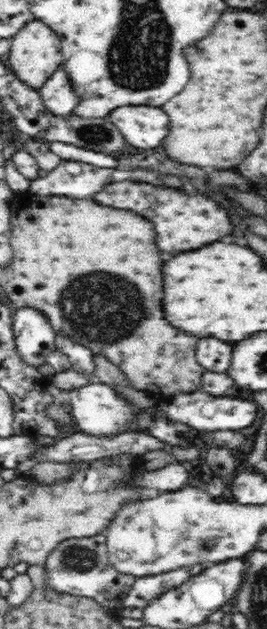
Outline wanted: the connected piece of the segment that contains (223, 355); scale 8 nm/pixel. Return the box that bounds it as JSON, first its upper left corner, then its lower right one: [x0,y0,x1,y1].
[195,340,231,373]

